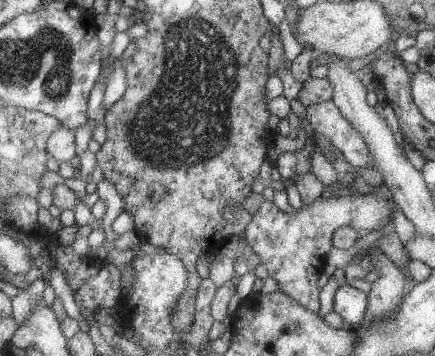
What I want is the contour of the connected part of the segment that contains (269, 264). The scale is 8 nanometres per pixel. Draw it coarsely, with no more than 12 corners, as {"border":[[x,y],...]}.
{"border":[[375,193],[321,198],[295,213],[265,200],[246,245],[279,291],[320,313],[336,230],[392,222]]}

